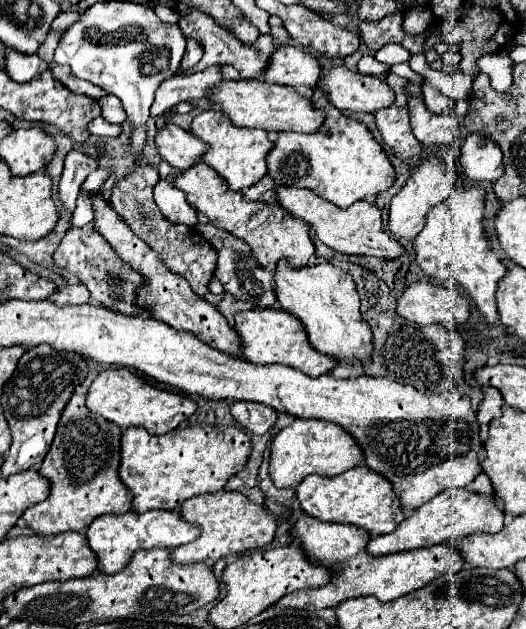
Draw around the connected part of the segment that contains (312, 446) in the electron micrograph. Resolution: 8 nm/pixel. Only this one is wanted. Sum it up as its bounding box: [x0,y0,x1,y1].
[269,419,363,487]

